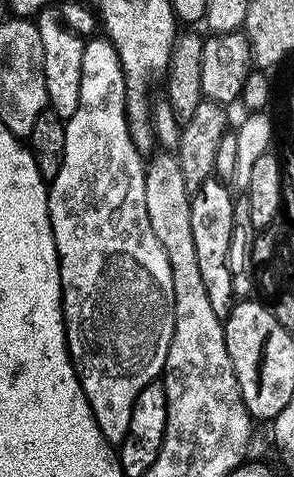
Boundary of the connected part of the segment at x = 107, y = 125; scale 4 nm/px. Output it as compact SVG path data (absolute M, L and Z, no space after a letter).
M95 36L85 43L85 54L81 61L81 102L77 106L77 114L66 121L65 158L61 162L61 170L54 180L50 181L47 194L49 206L49 222L53 230L53 238L59 255L59 273L61 274L61 290L63 291L63 325L67 331L67 349L71 355L71 364L75 367L77 378L81 382L81 390L93 410L93 418L97 418L97 426L101 434L105 434L112 446L123 443L129 430L129 417L133 414L133 402L137 402L137 394L145 390L145 386L156 383L162 377L163 367L169 354L169 346L173 342L173 326L175 325L175 299L173 298L173 270L169 270L169 258L165 258L165 250L161 250L161 242L157 242L157 234L153 234L153 226L149 226L149 210L145 206L145 167L144 157L137 150L127 125L127 87L123 77L123 67L119 61L115 47L103 36Z

